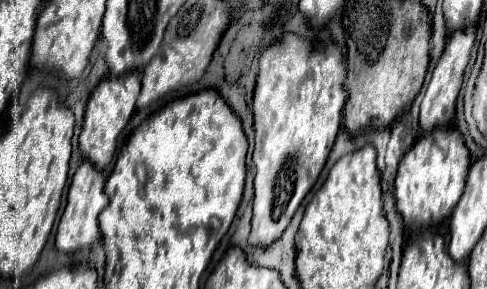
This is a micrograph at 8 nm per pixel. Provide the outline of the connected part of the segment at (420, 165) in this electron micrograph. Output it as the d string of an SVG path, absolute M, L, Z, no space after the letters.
M441 128L417 138L417 142L403 154L395 178L395 206L409 230L419 232L429 228L453 212L463 194L469 164L469 150L459 130Z

